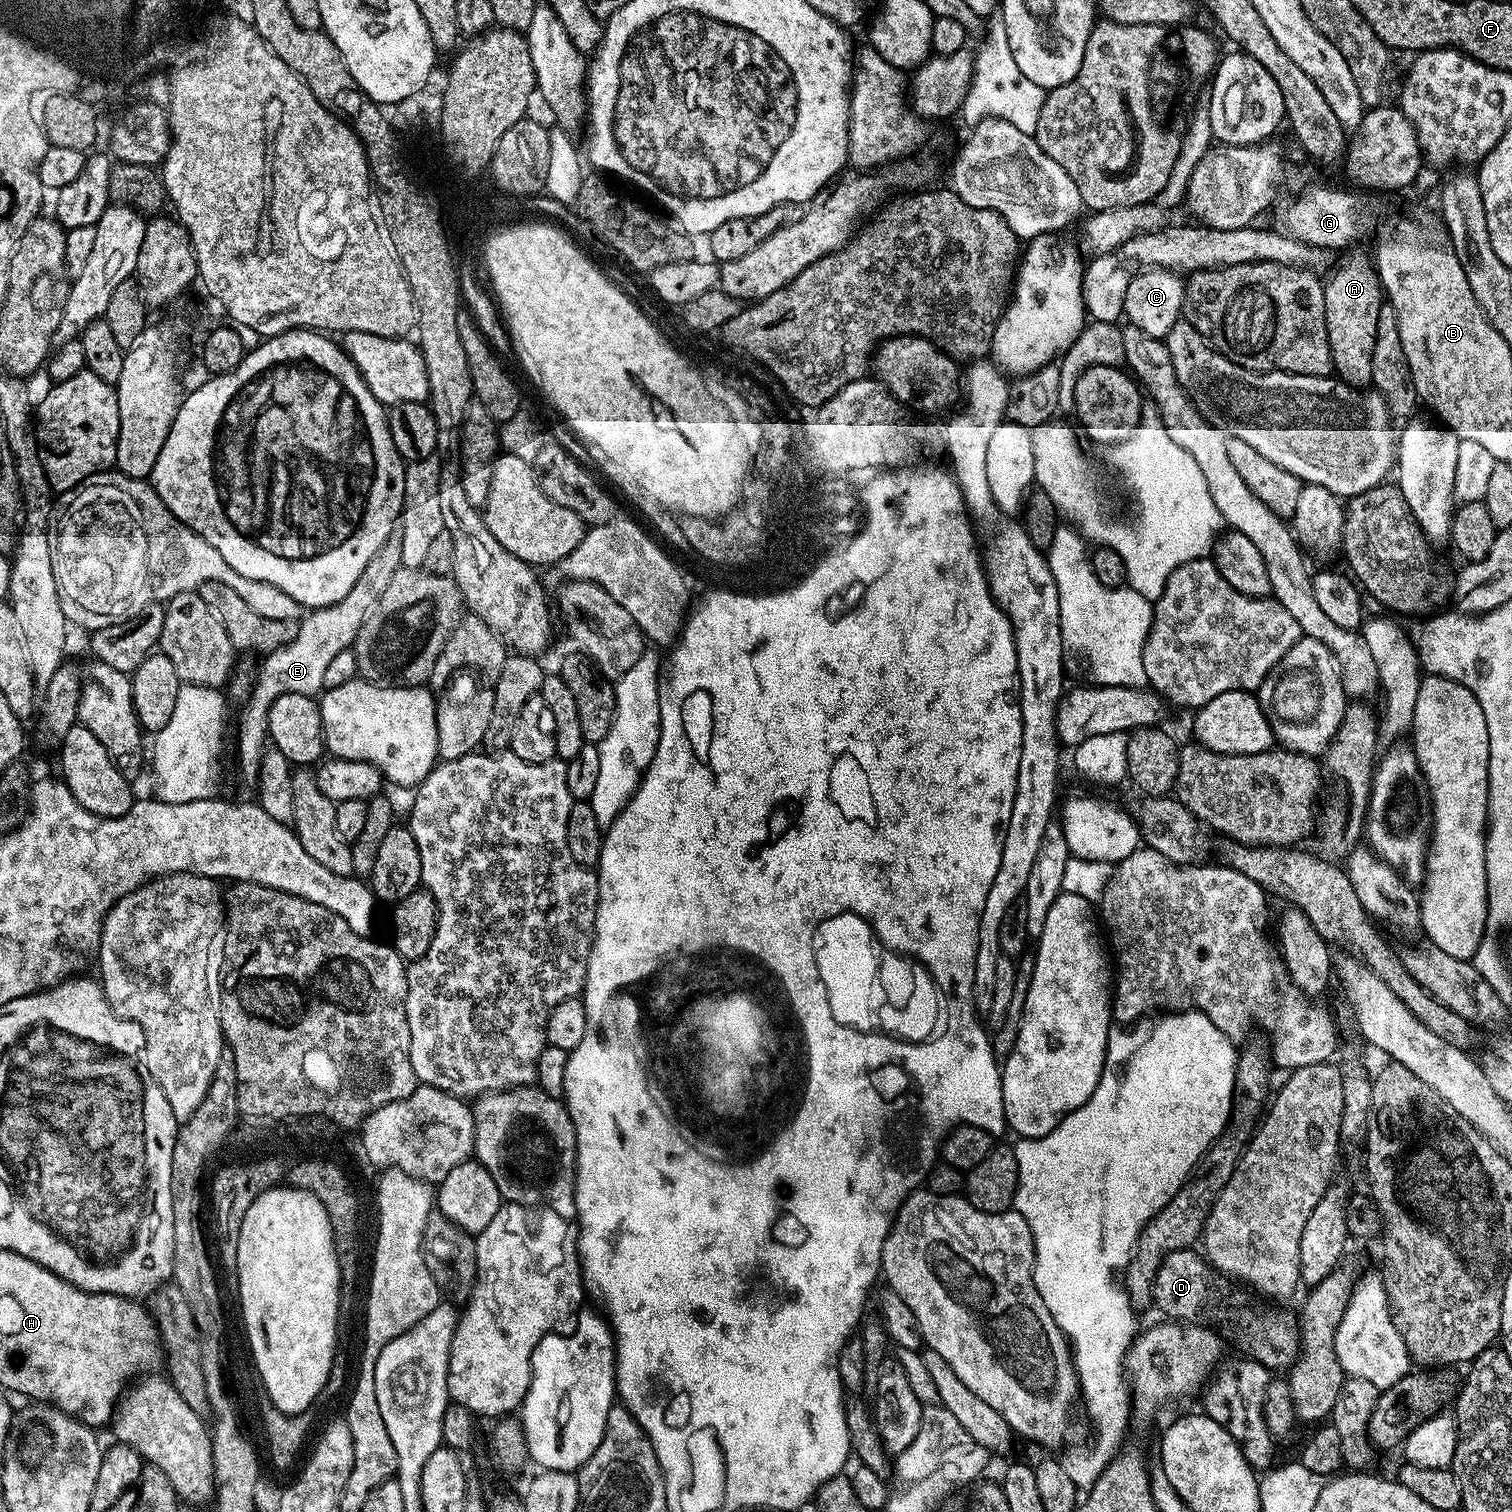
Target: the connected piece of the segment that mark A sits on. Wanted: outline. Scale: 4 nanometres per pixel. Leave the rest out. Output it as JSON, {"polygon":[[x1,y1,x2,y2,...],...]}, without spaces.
{"polygon":[[1359,248,1349,249,1324,284,1327,342,1335,373,1347,384,1368,386,1373,372,1374,342,1377,341,1378,314,1386,297,1375,263]]}

